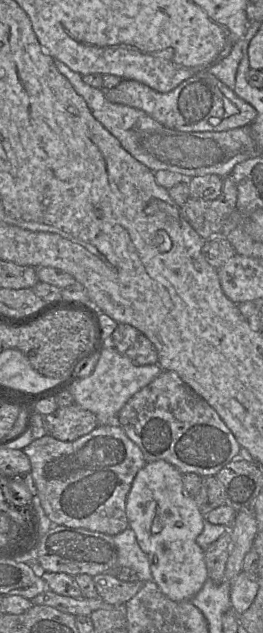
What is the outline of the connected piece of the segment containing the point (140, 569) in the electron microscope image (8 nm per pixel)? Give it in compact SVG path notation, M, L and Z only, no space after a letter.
M128 527L114 535L113 539L118 551L116 565L134 569L140 581L152 580L147 555L138 545L134 531Z

